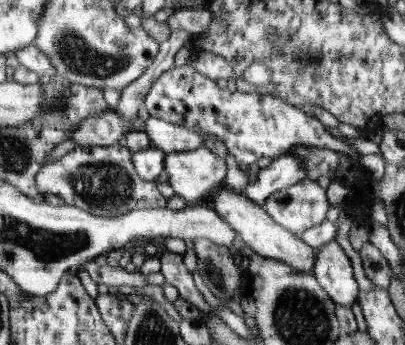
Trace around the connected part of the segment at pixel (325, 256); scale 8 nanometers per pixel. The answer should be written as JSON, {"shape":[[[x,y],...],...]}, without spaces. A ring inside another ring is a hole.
{"shape":[[[335,240],[318,249],[313,274],[335,304],[352,308],[358,295],[358,283],[352,275],[350,259]]]}

